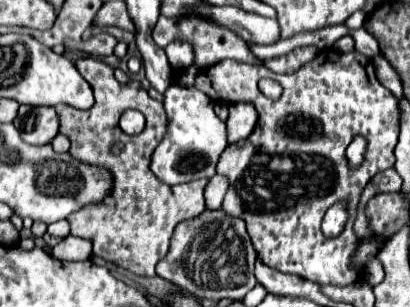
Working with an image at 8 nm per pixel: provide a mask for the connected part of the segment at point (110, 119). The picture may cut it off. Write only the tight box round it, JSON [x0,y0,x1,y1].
[56,58,208,276]

